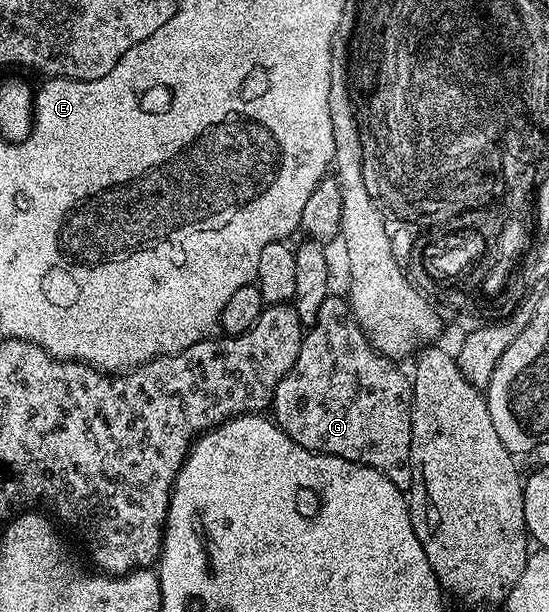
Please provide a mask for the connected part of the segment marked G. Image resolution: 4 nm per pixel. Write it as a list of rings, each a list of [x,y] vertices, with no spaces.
[[[331,293],[320,305],[316,321],[309,324],[302,336],[300,353],[296,365],[276,385],[272,418],[296,445],[317,455],[335,455],[344,461],[359,463],[376,469],[392,481],[403,493],[409,492],[414,480],[414,465],[410,461],[410,442],[412,441],[412,383],[401,371],[395,360],[381,355],[370,344],[370,339],[360,329],[360,325],[350,314],[350,305],[338,293]]]

